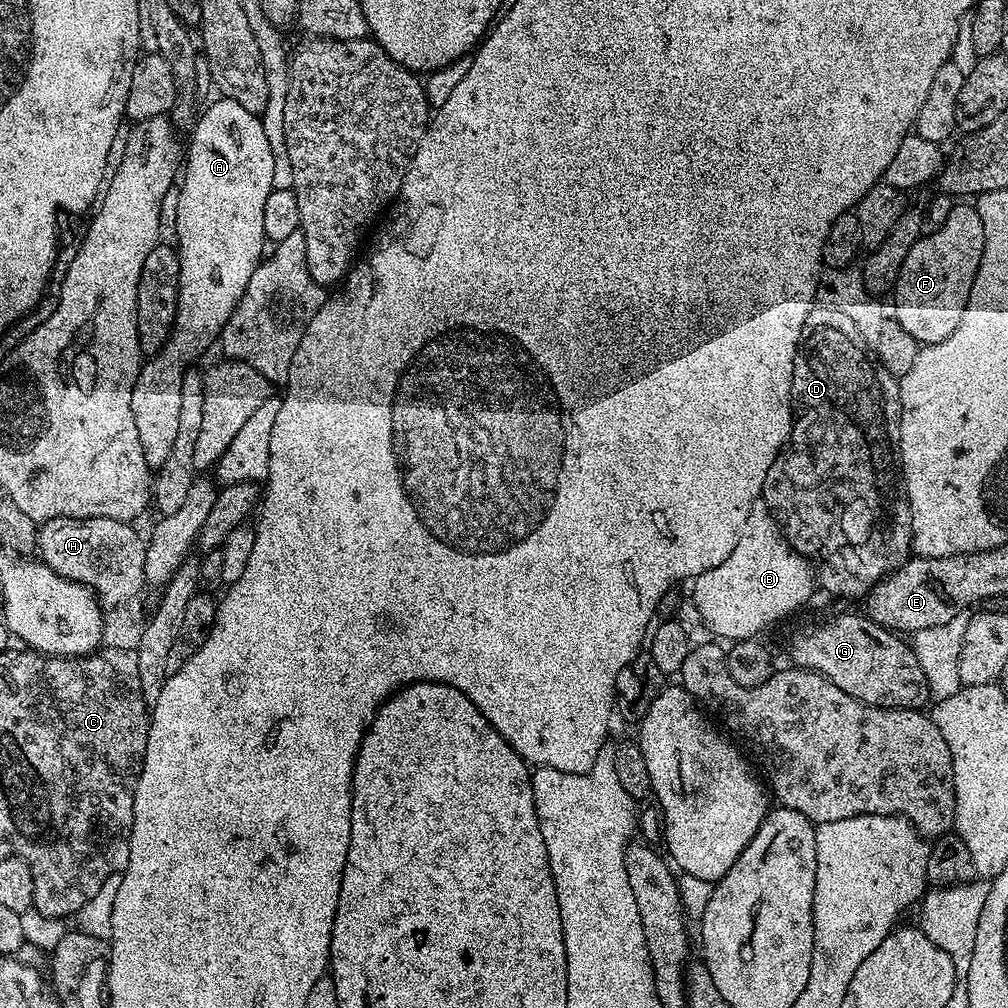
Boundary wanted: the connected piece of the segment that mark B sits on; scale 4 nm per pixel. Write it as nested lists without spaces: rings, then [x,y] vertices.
[[[756,503],[750,510],[750,518],[746,518],[746,526],[738,538],[738,546],[730,553],[730,558],[722,562],[722,566],[714,566],[714,570],[706,570],[691,581],[692,600],[696,603],[696,612],[700,620],[721,641],[735,642],[759,637],[763,628],[771,626],[775,620],[796,612],[812,596],[814,589],[814,572],[804,557],[788,545],[780,525],[776,523],[771,512],[763,503]]]

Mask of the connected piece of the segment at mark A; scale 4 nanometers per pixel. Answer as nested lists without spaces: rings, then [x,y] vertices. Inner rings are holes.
[[[216,98],[199,116],[200,113],[191,125],[188,161],[183,161],[182,179],[175,193],[174,244],[180,254],[176,317],[163,350],[141,363],[130,398],[138,442],[142,442],[142,458],[153,470],[166,462],[178,435],[182,378],[204,348],[219,341],[220,332],[234,314],[242,294],[246,294],[250,274],[254,274],[266,252],[262,213],[273,190],[274,154],[270,154],[263,119],[238,106],[238,102],[223,98]]]

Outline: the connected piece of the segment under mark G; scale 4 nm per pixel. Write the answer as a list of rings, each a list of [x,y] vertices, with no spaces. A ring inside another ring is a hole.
[[[846,612],[842,616],[832,616],[821,624],[808,624],[801,632],[792,636],[792,645],[788,652],[792,655],[791,663],[797,668],[807,668],[809,672],[816,672],[824,676],[838,690],[846,690],[850,698],[854,698],[863,704],[878,706],[879,708],[914,708],[923,709],[924,703],[929,703],[930,697],[926,676],[922,672],[915,650],[912,646],[903,644],[899,635],[893,634],[886,628],[880,627],[867,615],[855,616],[852,612]]]

